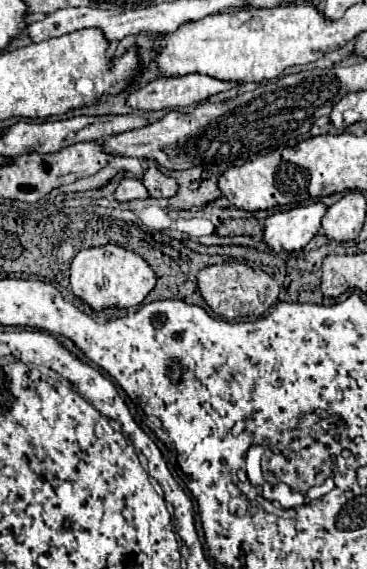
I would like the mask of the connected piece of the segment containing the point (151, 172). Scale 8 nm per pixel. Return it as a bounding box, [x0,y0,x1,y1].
[142,167,178,197]

